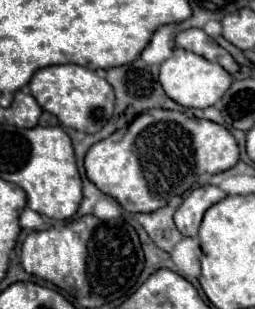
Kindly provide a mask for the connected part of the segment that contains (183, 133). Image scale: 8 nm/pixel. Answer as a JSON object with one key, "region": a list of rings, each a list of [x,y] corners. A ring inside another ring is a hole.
{"region":[[[148,109],[140,113],[128,127],[118,129],[110,137],[94,143],[84,159],[86,175],[88,179],[106,195],[114,197],[126,211],[130,213],[152,213],[164,205],[172,197],[184,195],[196,179],[204,173],[218,173],[228,171],[238,163],[238,143],[234,135],[208,119],[190,117],[180,111],[168,111],[168,109]]]}

